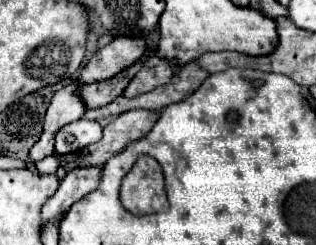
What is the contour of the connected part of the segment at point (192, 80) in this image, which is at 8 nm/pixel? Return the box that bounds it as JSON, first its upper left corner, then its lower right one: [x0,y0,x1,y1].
[85,62,209,120]

